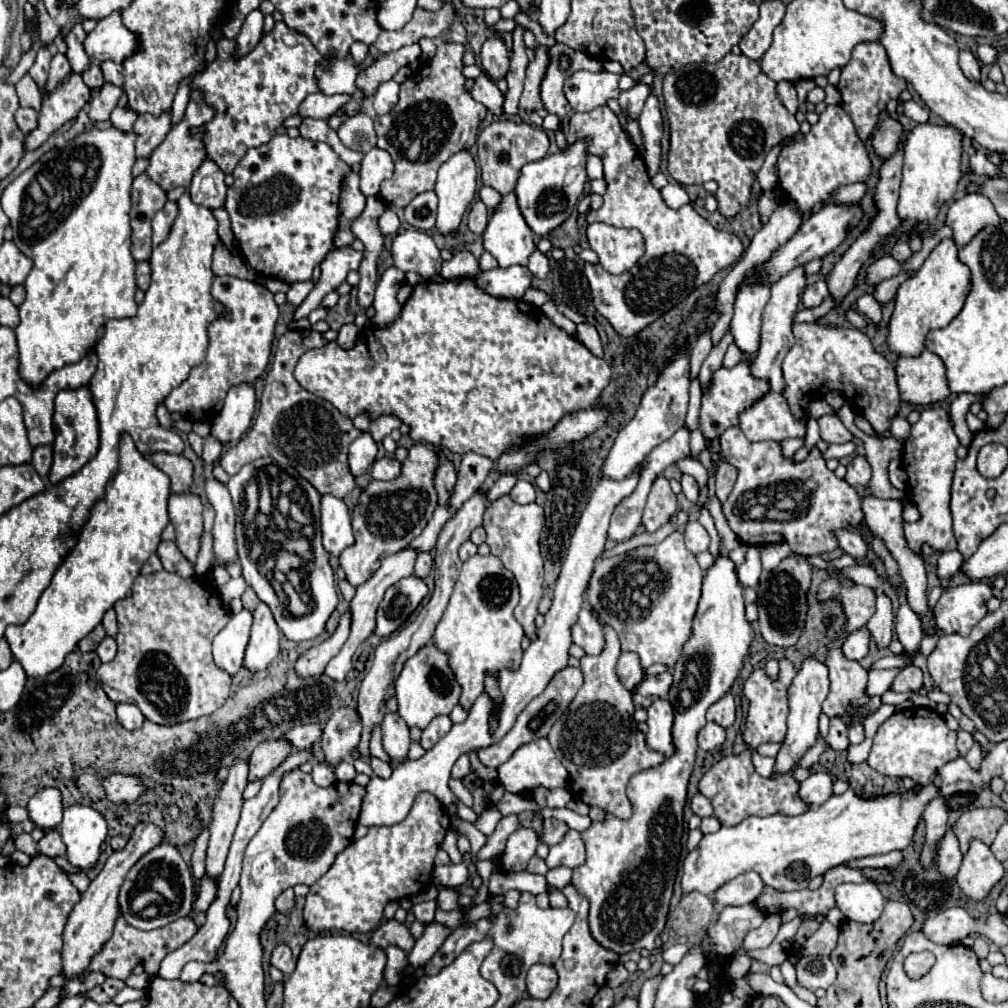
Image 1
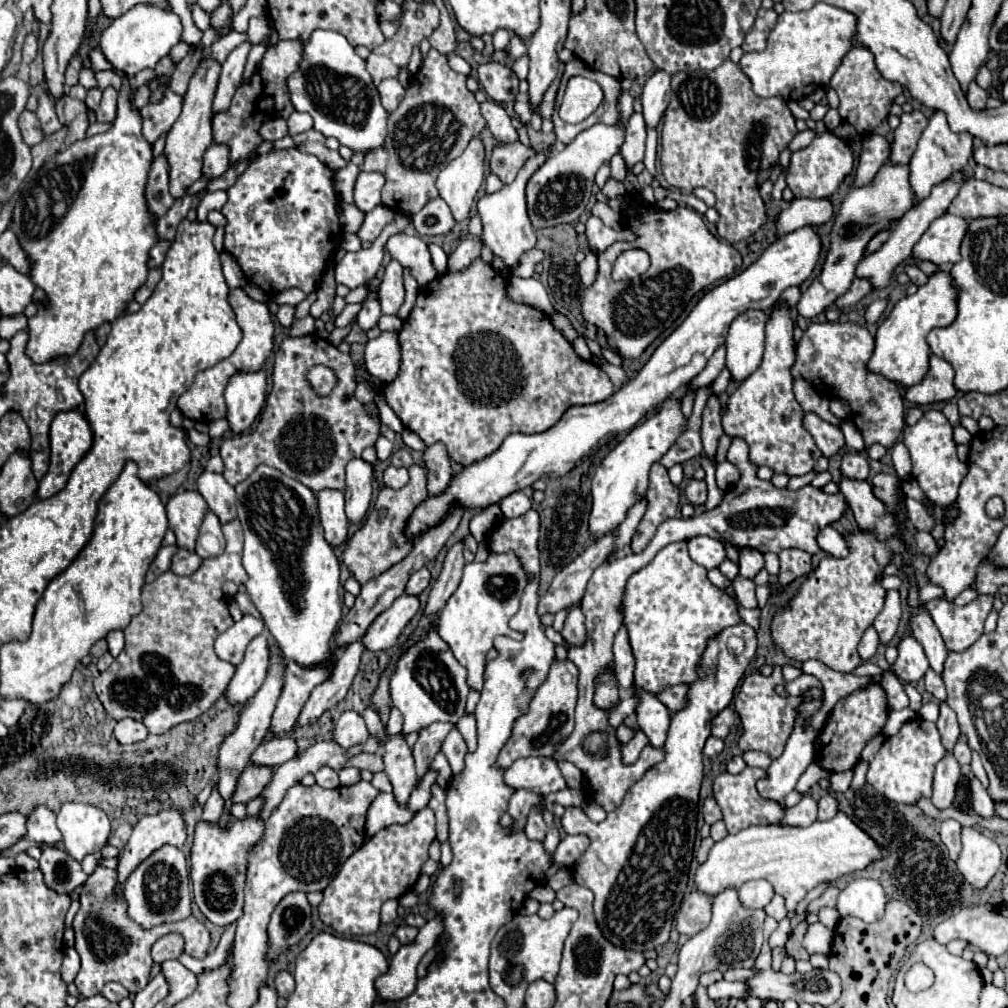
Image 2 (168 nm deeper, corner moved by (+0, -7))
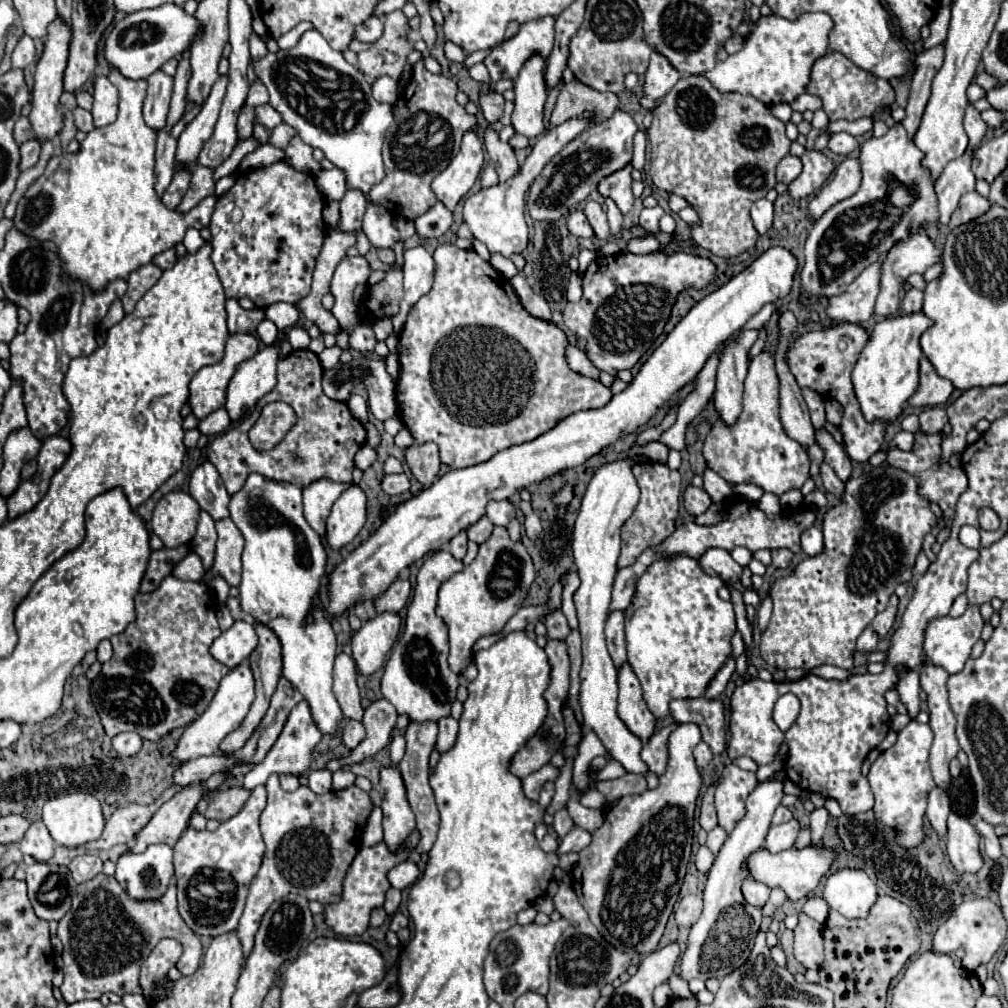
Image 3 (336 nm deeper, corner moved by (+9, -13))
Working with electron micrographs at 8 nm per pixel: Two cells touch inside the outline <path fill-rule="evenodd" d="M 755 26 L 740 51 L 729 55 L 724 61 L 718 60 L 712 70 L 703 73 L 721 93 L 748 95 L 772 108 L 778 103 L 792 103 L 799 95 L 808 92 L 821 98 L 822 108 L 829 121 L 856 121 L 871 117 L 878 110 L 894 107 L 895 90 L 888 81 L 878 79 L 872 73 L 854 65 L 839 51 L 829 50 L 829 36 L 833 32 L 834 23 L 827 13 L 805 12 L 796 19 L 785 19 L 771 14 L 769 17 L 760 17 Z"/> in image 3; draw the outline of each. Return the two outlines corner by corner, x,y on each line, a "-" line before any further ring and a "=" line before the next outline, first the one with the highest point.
805,12
796,19
771,14
760,17
755,26
740,51
724,61
718,60
712,70
703,75
721,93
748,95
771,108
778,103
792,103
807,93
814,62
829,53
829,36
834,28
832,18
824,12
=
832,50
814,62
807,90
808,93
821,98
822,108
829,121
856,121
871,117
878,110
892,108
895,104
894,91
888,81
878,79
872,73
854,65
844,54

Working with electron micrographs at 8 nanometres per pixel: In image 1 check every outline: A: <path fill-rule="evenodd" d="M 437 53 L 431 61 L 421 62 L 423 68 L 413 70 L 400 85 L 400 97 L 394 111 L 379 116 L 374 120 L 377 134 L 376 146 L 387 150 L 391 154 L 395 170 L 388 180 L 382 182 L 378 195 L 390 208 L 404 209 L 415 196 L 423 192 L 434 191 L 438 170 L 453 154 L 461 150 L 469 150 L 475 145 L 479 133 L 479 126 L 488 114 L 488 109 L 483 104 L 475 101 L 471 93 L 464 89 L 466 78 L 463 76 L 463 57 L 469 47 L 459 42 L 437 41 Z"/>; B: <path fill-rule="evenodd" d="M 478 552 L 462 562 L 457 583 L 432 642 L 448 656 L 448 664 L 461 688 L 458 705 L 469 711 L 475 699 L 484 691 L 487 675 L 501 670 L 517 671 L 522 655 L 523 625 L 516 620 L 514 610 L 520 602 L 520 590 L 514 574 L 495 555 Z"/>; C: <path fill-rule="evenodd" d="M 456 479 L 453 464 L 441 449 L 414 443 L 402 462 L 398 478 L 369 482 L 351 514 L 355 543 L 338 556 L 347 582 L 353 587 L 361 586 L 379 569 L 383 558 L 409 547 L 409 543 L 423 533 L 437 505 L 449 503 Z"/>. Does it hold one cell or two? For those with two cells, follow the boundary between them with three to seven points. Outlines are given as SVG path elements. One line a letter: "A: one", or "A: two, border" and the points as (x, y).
A: one
B: one
C: two, border (439, 449), (437, 451), (439, 463), (434, 476), (434, 487), (439, 503)

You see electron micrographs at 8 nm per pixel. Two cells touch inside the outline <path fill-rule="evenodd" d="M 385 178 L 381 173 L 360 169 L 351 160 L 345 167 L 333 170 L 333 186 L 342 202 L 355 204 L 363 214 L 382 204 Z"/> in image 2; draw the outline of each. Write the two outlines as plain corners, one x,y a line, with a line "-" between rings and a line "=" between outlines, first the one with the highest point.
351,160
345,167
333,170
333,186
342,202
354,204
353,191
360,170
=
360,170
353,191
354,204
363,214
372,211
382,204
381,193
385,185
385,178
381,173

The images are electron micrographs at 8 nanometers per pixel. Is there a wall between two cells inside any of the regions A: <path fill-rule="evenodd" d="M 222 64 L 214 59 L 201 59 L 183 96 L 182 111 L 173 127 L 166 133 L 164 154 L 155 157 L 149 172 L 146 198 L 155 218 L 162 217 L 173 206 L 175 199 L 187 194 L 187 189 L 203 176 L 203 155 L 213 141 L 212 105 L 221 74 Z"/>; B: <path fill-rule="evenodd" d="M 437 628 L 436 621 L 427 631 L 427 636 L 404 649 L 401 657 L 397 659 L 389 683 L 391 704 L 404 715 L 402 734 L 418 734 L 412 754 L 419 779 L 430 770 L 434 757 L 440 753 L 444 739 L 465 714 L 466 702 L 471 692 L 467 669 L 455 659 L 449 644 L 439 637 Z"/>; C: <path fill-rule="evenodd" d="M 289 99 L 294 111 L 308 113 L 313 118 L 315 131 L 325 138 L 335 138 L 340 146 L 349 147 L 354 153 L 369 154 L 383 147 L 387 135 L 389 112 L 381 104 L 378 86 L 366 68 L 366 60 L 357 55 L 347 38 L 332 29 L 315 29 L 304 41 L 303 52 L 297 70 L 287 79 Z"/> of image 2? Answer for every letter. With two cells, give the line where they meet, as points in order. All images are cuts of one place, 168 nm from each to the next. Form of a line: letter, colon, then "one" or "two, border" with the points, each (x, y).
A: two, border (163, 155), (167, 160), (167, 188), (175, 198)
B: two, border (454, 724), (447, 721), (431, 722), (417, 733)
C: one

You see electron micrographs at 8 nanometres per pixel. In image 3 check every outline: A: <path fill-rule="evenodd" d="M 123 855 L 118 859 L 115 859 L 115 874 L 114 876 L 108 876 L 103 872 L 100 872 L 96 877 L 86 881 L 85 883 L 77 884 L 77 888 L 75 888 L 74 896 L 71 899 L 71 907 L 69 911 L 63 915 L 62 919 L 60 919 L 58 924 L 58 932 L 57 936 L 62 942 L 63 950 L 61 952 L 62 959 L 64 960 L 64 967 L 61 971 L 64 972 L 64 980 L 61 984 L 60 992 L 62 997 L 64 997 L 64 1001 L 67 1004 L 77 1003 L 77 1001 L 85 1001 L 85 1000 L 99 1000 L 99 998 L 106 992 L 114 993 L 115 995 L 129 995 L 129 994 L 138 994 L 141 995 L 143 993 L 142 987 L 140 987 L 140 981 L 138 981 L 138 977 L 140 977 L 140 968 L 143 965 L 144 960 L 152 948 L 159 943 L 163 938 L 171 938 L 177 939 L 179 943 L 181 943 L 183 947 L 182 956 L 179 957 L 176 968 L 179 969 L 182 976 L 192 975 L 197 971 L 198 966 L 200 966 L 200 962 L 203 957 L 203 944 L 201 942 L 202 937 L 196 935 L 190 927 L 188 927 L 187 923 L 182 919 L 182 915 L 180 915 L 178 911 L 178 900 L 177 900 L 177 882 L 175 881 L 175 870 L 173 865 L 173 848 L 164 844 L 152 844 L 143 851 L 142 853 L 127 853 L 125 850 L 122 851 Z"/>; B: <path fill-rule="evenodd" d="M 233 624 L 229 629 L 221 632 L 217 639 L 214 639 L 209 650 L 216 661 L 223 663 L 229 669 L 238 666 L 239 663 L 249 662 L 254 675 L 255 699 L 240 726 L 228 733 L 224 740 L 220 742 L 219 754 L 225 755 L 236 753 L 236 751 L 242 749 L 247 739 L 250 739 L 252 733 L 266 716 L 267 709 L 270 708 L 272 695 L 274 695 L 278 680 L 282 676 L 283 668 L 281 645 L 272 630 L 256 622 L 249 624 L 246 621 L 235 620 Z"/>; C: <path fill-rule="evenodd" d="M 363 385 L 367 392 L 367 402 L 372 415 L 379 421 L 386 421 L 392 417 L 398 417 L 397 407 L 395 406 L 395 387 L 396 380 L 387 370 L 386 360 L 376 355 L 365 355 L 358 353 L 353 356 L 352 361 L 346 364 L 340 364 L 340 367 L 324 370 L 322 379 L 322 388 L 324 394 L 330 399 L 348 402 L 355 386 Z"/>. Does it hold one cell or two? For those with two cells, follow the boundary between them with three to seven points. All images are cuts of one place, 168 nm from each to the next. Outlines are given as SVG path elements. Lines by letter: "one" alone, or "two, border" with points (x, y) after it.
A: two, border (114, 876), (123, 890), (135, 901), (157, 901), (165, 893), (169, 884), (174, 881)
B: two, border (253, 624), (257, 642), (246, 658), (247, 660)
C: one

